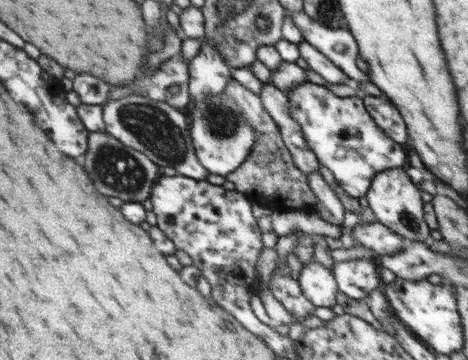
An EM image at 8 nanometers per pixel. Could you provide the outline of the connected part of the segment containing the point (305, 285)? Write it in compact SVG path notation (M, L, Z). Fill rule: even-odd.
M312 259L303 266L298 279L302 293L317 307L331 308L337 302L339 292L332 269Z

